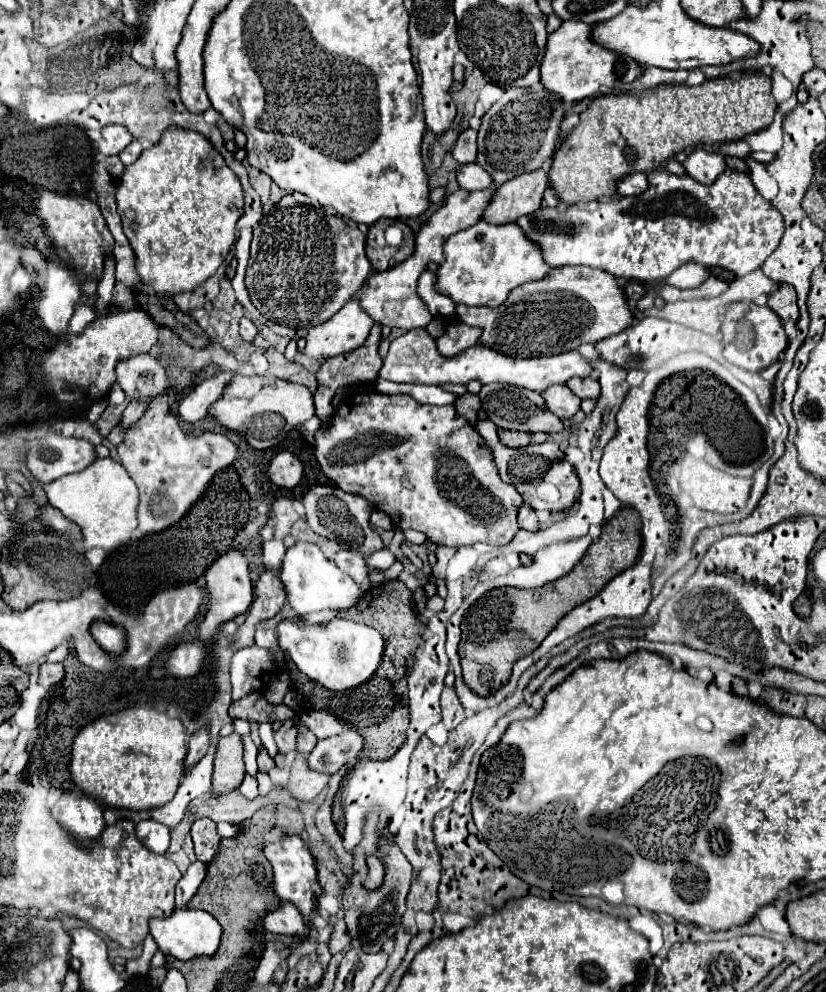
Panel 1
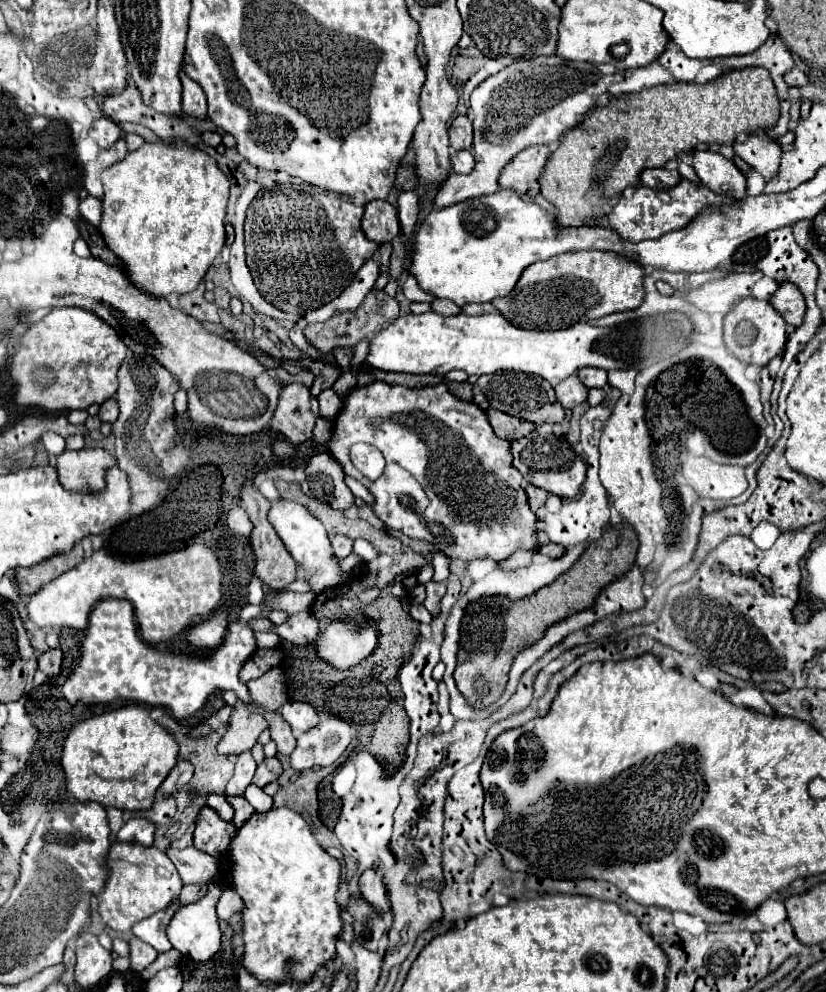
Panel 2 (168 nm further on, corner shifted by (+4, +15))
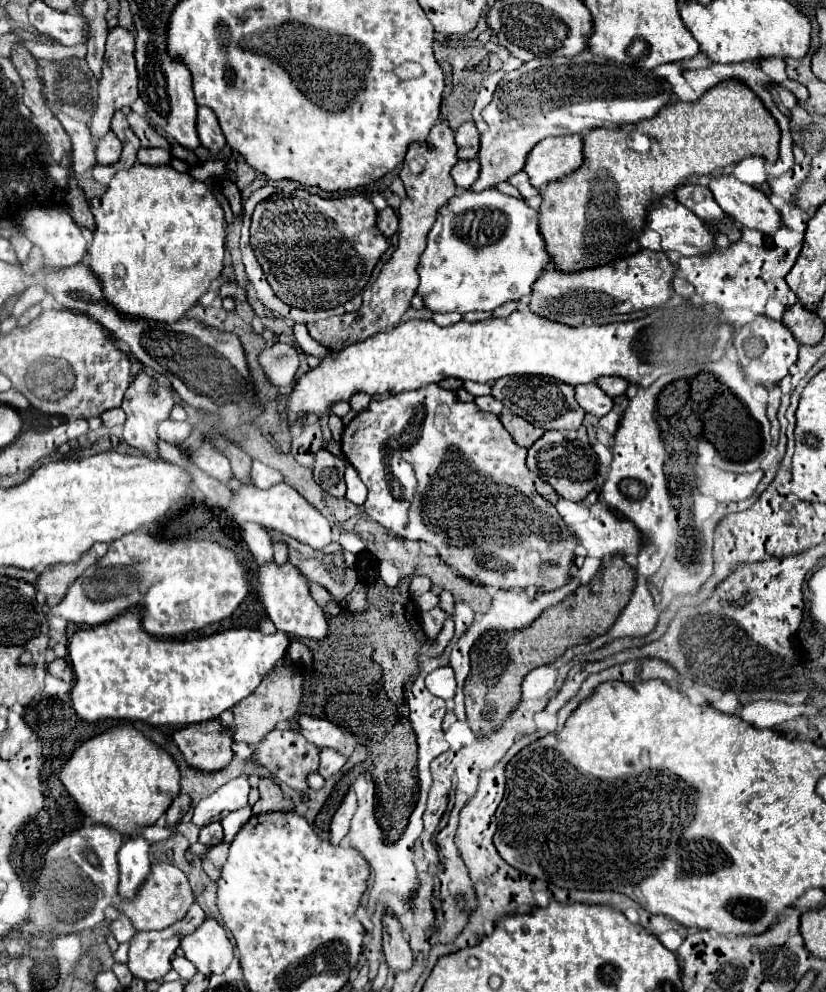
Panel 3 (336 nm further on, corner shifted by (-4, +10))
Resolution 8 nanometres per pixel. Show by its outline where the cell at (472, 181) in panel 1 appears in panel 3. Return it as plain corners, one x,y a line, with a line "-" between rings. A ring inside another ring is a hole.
459,160
453,170
451,170
451,178
455,180
455,184
459,188
469,188
479,176
479,160

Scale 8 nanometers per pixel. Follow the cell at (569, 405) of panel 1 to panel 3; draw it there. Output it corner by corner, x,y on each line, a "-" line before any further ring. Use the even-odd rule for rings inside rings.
579,384
575,388
577,394
577,404
595,416
605,416
613,408
613,400
597,386
597,384

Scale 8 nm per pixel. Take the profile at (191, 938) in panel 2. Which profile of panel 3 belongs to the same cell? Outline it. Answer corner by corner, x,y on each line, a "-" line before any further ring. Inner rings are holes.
205,918
193,934
181,938
181,948
185,958
205,976
221,974
233,960
233,944
215,918

